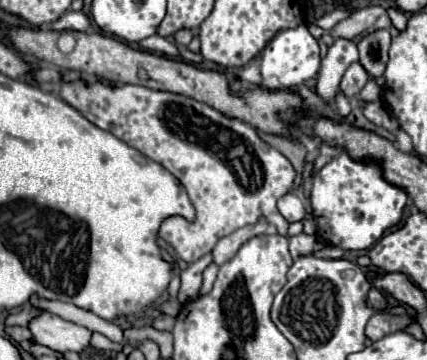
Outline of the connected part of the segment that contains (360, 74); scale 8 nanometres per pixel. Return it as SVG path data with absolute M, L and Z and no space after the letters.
M353 63L343 75L341 91L343 91L345 97L355 97L355 95L361 93L361 89L365 87L367 81L369 81L369 73L363 69L363 65Z

